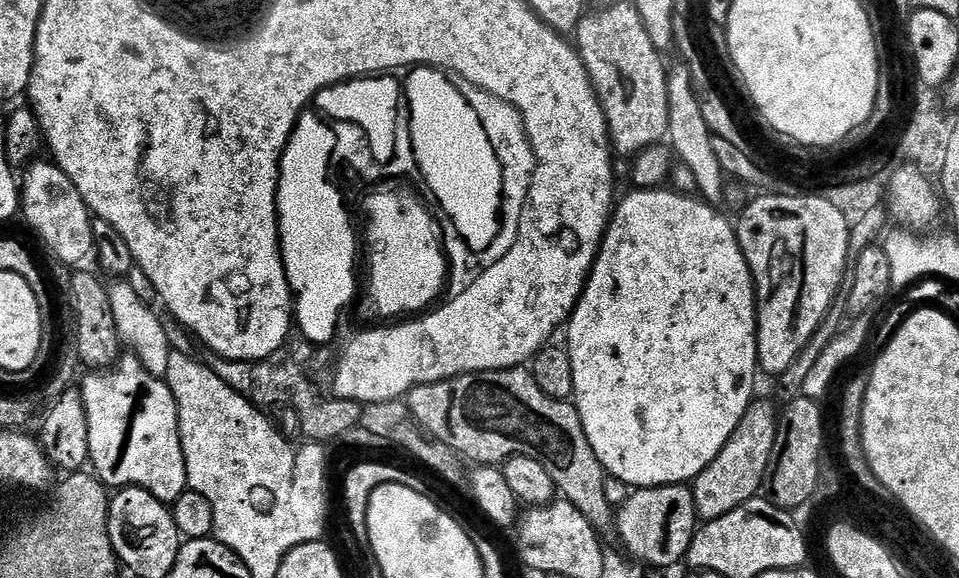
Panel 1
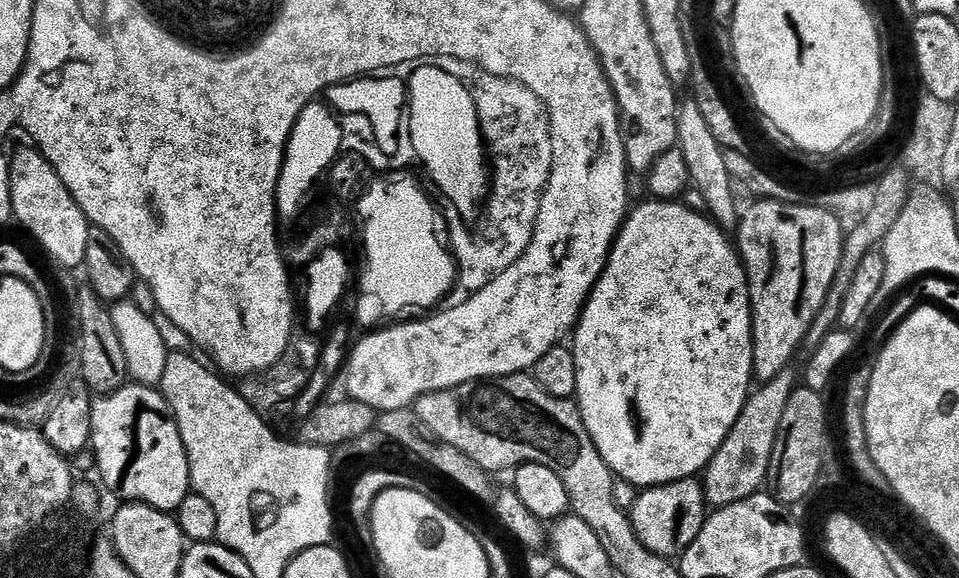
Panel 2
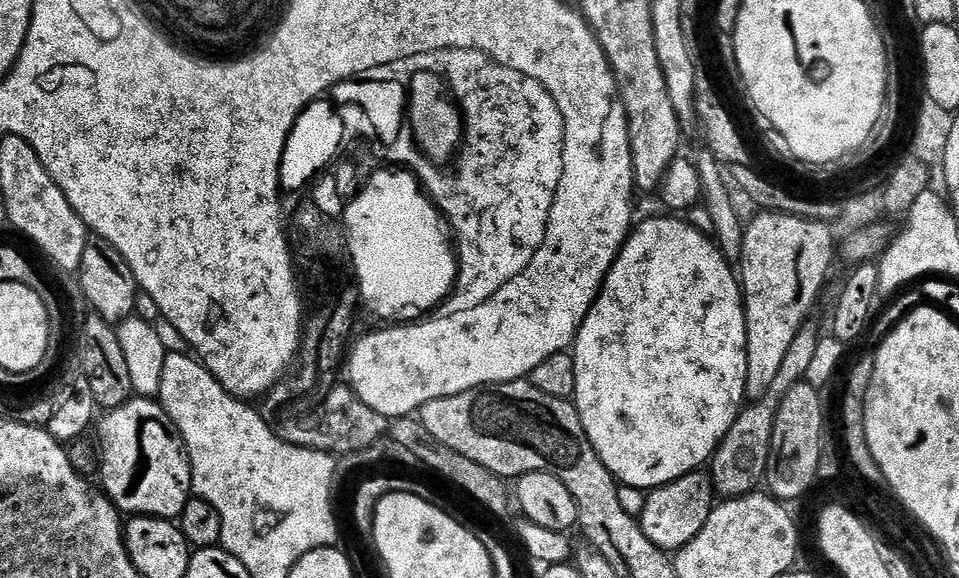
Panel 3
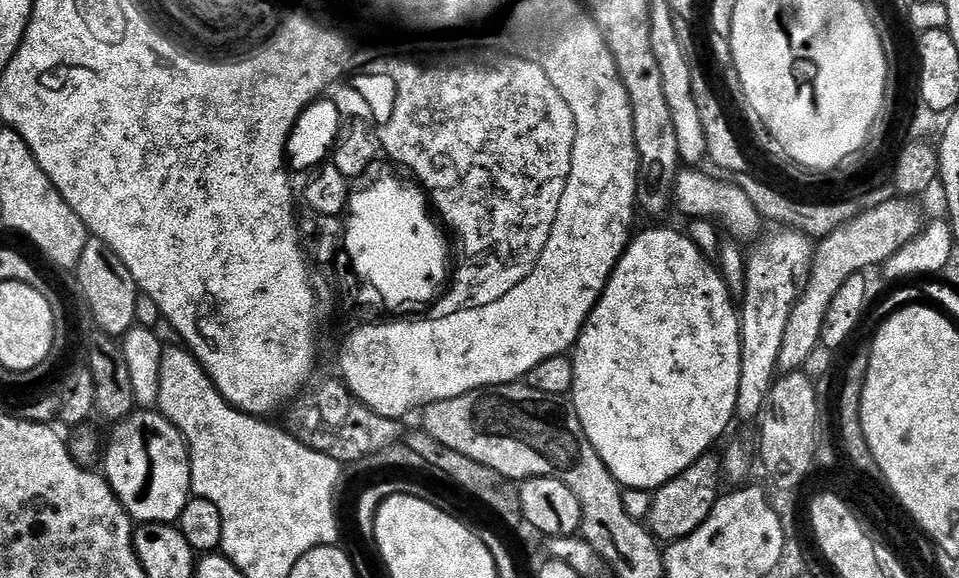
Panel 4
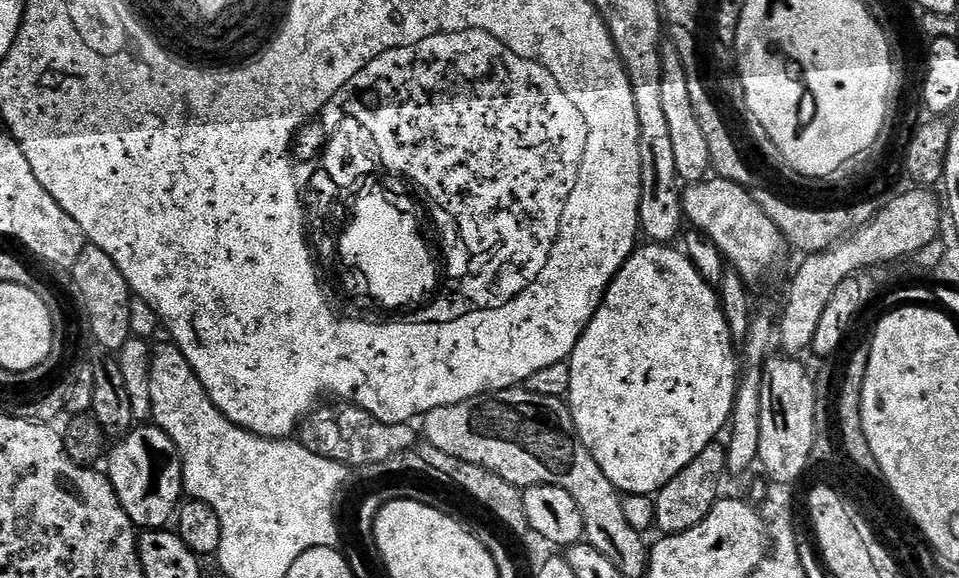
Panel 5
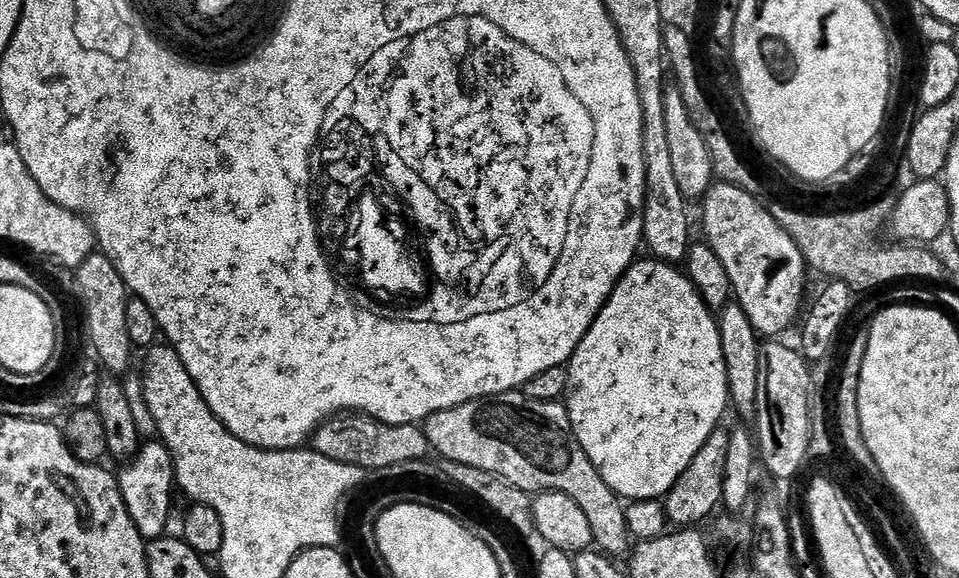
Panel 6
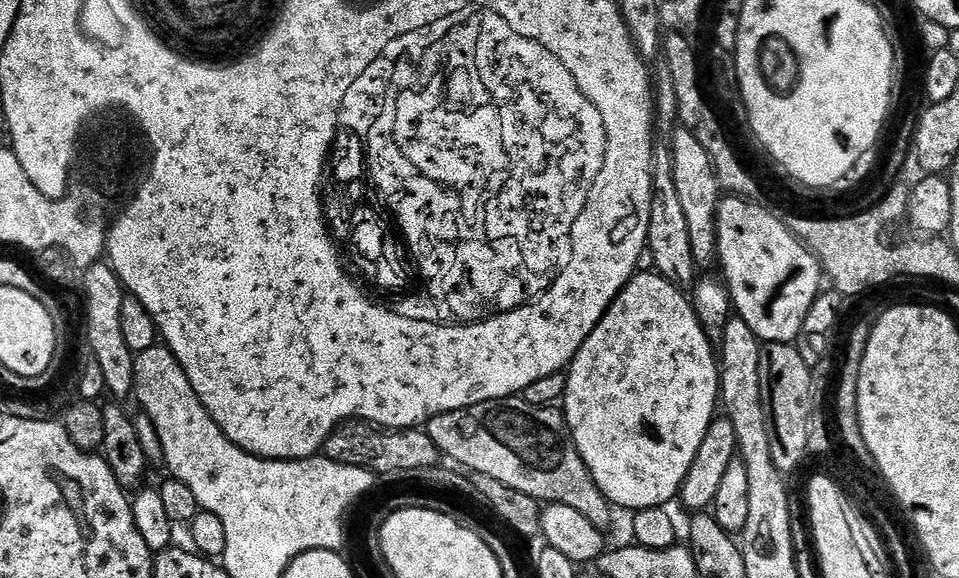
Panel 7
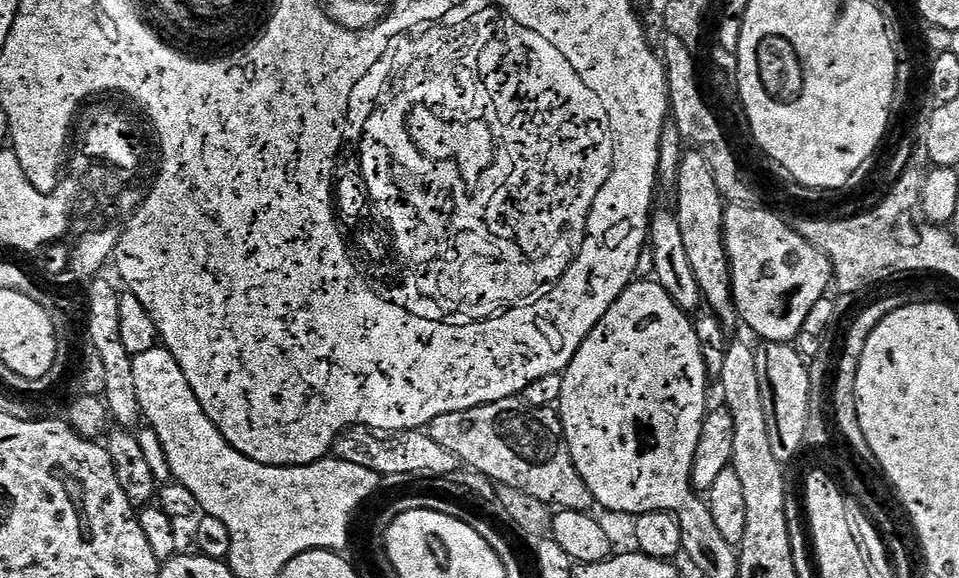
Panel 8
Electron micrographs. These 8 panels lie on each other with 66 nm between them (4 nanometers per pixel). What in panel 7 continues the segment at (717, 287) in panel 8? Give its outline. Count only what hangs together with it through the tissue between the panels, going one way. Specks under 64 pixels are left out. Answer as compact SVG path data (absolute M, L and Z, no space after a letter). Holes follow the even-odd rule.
M677 127L670 139L672 161L674 162L674 186L678 189L678 199L682 205L682 214L686 214L686 223L690 229L690 250L694 250L697 265L704 266L717 259L716 250L716 211L722 199L722 189L710 154L694 134L686 127Z

